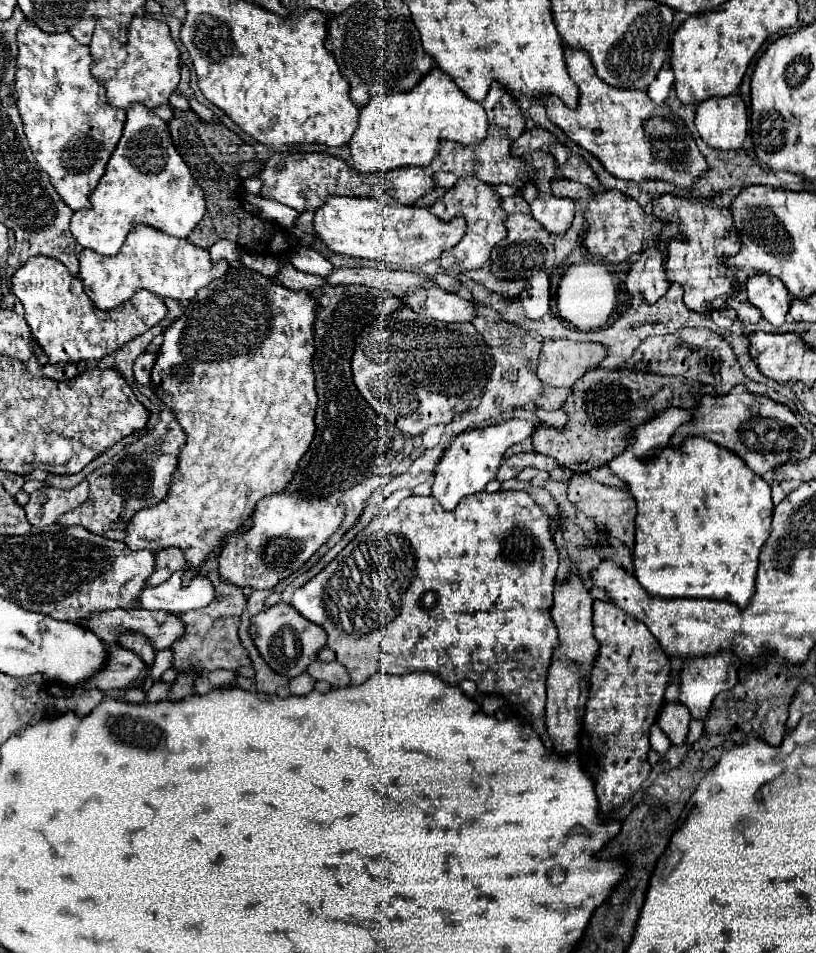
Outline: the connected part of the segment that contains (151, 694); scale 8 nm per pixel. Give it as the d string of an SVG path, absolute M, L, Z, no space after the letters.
M164 681L154 683L154 685L146 691L146 703L158 703L158 701L162 701L162 699L168 695L170 687L172 687L172 685L168 685L168 683L164 683Z

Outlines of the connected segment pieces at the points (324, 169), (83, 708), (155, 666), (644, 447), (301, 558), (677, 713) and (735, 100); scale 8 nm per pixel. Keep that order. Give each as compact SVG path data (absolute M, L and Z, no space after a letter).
M274 153L264 169L260 171L262 189L260 195L264 199L280 201L292 207L298 213L316 211L326 203L328 197L392 197L404 205L412 205L422 195L426 195L432 185L426 177L424 169L400 169L392 173L376 173L376 175L360 175L346 161L336 159L326 153Z
M80 689L80 699L78 699L78 713L82 715L82 717L86 717L100 701L102 701L102 697L104 697L104 693L100 693L100 691L96 691L96 689L92 689L92 691L84 691L84 689Z
M168 648L158 651L154 663L151 666L151 670L148 671L154 682L160 681L162 674L172 667L172 659L172 649Z
M668 407L654 415L648 423L640 425L628 441L624 453L608 463L608 467L628 483L630 493L638 505L636 517L636 545L632 553L634 577L638 583L656 597L702 597L718 599L738 605L748 605L754 595L754 577L758 569L758 553L770 535L772 499L770 485L744 467L744 461L708 439L686 439L680 451L672 451L668 441L676 427L692 419L686 409Z
M282 491L258 501L252 527L230 535L220 553L220 579L236 587L274 589L282 579L296 573L340 527L344 507L318 497L304 497L296 491Z
M664 703L664 707L658 713L656 723L660 725L660 729L668 735L668 739L674 745L682 745L686 741L688 735L688 723L690 723L690 715L688 709L680 703Z
M738 93L730 95L728 99L706 99L696 109L696 129L704 143L714 149L742 149L744 137L748 127L748 111Z

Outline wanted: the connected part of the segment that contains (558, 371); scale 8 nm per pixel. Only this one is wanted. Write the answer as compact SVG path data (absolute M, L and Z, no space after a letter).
M544 339L538 355L538 379L548 387L572 387L586 371L596 369L606 351L598 343Z

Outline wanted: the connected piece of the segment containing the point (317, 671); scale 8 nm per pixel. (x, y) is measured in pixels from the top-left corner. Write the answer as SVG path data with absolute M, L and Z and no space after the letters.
M314 661L308 667L308 675L312 675L314 679L328 681L332 687L346 687L350 683L348 671L340 663L336 663L336 661L332 661L332 663Z

